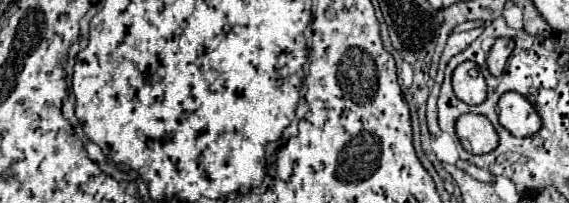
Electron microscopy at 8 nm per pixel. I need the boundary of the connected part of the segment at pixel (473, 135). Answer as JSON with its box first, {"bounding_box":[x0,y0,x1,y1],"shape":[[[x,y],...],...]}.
{"bounding_box":[454,114,498,154],"shape":[[[462,114],[454,126],[460,144],[470,154],[488,154],[498,146],[498,134],[486,116]]]}

